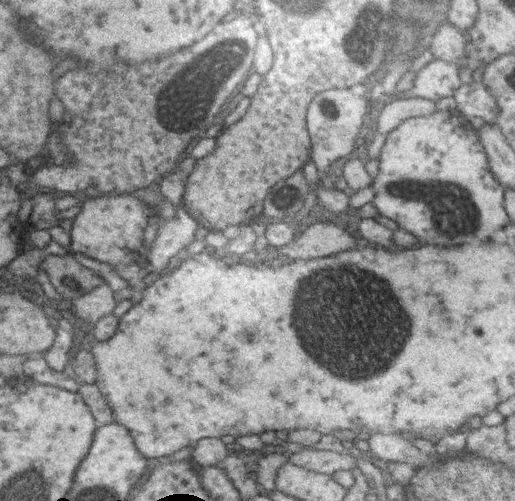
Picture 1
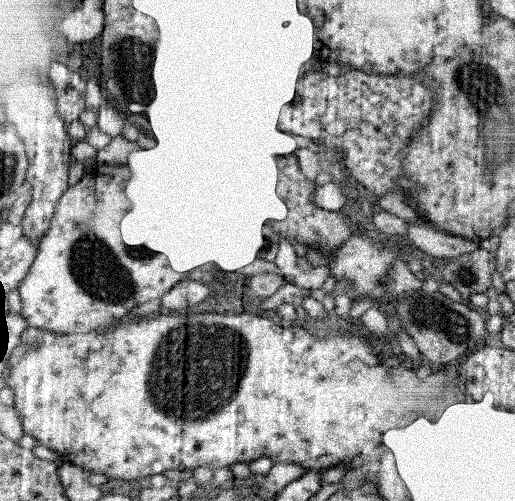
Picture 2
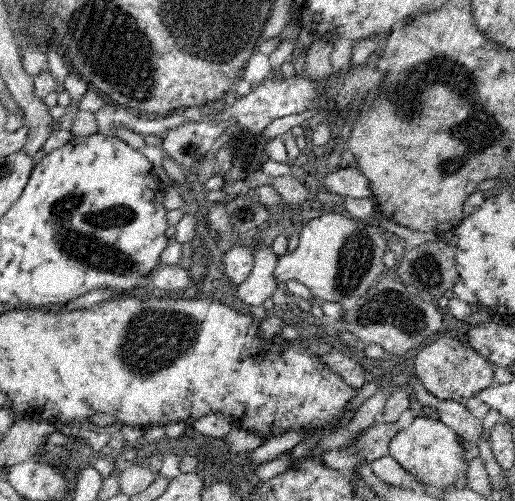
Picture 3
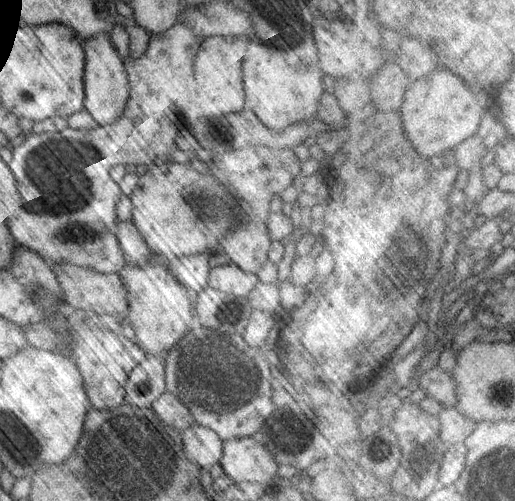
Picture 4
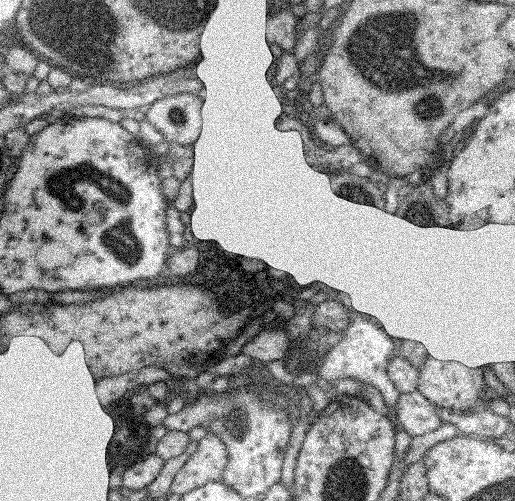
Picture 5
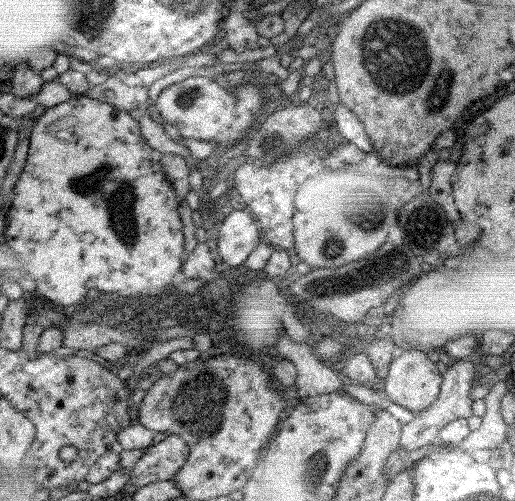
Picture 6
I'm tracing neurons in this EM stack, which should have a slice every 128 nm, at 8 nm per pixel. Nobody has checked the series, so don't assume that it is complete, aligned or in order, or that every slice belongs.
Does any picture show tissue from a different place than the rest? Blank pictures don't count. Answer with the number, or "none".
4

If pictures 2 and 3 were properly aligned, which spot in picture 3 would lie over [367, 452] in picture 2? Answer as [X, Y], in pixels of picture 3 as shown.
[316, 438]

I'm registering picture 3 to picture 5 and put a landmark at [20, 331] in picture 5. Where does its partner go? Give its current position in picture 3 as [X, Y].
[19, 348]

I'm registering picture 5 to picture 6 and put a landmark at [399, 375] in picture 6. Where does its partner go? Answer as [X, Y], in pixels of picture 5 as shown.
[430, 364]

